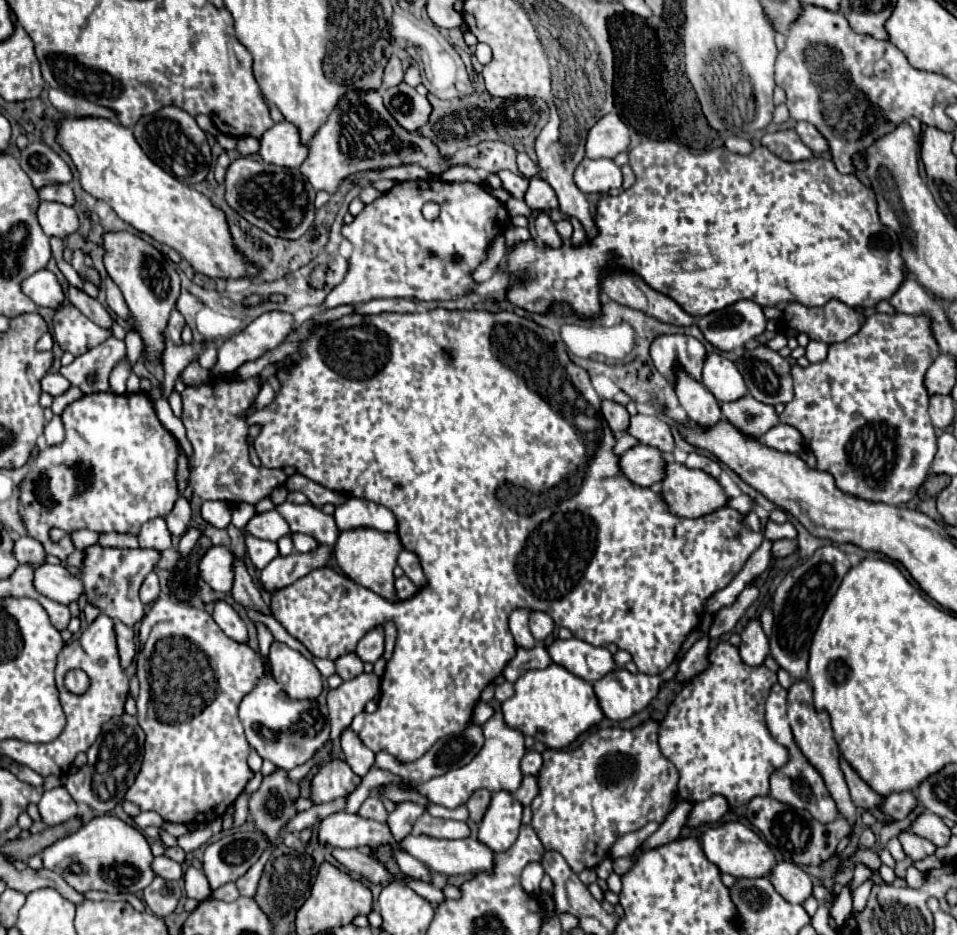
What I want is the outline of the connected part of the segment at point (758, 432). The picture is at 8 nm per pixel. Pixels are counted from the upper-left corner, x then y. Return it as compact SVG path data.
M749 394L735 402L719 402L719 406L727 422L731 422L749 438L759 440L767 430L779 426L779 414L775 412L775 406L763 404Z

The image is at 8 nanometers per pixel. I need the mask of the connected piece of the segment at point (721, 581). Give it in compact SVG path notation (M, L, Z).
M435 308L435 310L429 310L429 312L415 312L415 314L393 314L393 312L369 314L369 316L349 314L349 316L343 316L343 318L337 318L337 320L331 320L331 322L313 326L311 334L299 342L299 348L297 348L295 356L285 356L281 362L275 362L273 368L275 368L275 378L277 378L277 384L279 384L273 402L271 402L269 406L261 408L259 412L253 412L253 414L247 418L247 424L251 424L251 426L257 424L257 426L261 426L259 436L255 438L255 444L253 444L259 460L261 460L261 464L263 464L265 468L291 466L291 468L295 468L299 474L307 476L309 480L313 480L313 482L317 482L317 484L321 484L321 486L325 486L325 488L329 488L329 490L341 492L341 494L345 494L345 496L367 498L367 500L373 500L373 502L383 504L385 508L389 508L389 510L395 514L395 518L397 518L397 534L399 534L399 540L401 540L403 548L419 556L421 568L423 568L423 572L425 572L425 576L427 576L427 580L429 580L427 586L423 586L413 598L409 598L409 600L405 600L405 602L395 602L395 604L393 604L393 602L381 598L379 594L375 594L373 590L367 590L367 588L355 584L351 578L337 574L333 568L317 568L317 570L309 572L307 576L299 578L297 582L293 582L291 586L285 586L285 588L281 588L281 590L277 590L277 592L271 594L271 612L273 612L273 616L285 626L285 630L287 630L293 638L297 638L301 644L305 644L307 650L309 650L313 656L319 656L319 658L335 660L337 656L341 656L341 654L345 654L345 652L351 652L351 642L355 642L357 632L367 632L367 630L371 630L373 626L383 624L383 622L389 620L389 618L395 622L395 626L397 626L397 642L395 642L393 656L389 658L387 668L385 668L385 674L383 674L383 678L381 678L381 702L377 704L377 710L375 710L373 714L369 714L369 712L357 714L357 716L353 718L353 722L351 722L349 728L351 728L351 730L361 738L361 742L363 742L367 748L371 748L373 752L385 750L385 752L397 756L401 762L417 760L417 758L421 758L439 738L443 738L443 736L447 736L447 734L457 734L457 732L463 732L463 730L465 730L465 726L467 726L469 720L471 720L471 714L473 714L473 708L475 708L475 704L477 704L477 700L479 700L481 690L503 672L505 664L513 658L513 652L515 652L515 648L517 648L515 642L513 642L513 636L511 636L511 632L509 632L509 626L507 626L507 616L509 616L509 612L511 612L513 608L523 606L523 608L529 608L529 610L547 612L547 614L555 620L557 626L569 628L575 638L579 638L579 640L583 640L583 642L589 642L589 644L593 644L593 646L607 646L607 644L613 642L613 644L617 644L621 650L627 650L629 654L633 654L633 660L635 660L635 664L637 664L637 668L639 668L641 672L645 672L645 674L657 674L657 672L663 672L663 670L669 666L669 660L673 660L673 656L679 652L679 648L681 648L681 644L685 642L685 638L689 636L689 632L699 626L705 600L707 600L711 594L723 590L723 588L737 576L737 572L743 568L743 564L747 562L747 558L749 558L749 556L761 546L761 542L763 542L761 532L751 532L751 530L747 530L745 524L743 524L743 514L739 514L737 510L733 510L733 508L729 508L729 506L723 506L723 508L719 508L719 510L715 510L715 512L711 512L711 514L707 514L707 516L701 516L701 518L697 518L697 520L679 518L679 516L673 516L671 512L667 512L665 502L661 500L661 496L659 496L655 490L651 490L651 488L639 488L639 486L631 484L629 480L625 480L625 476L621 474L619 464L617 464L619 458L613 454L615 436L613 436L613 432L609 430L607 424L605 424L605 430L603 430L603 416L601 416L601 408L599 408L601 398L597 396L595 388L591 386L591 380L589 380L587 370L583 370L581 366L577 366L577 364L567 356L567 350L565 350L565 348L561 348L559 344L553 344L553 342L549 340L549 332L547 332L543 326L539 326L537 322L533 322L533 320L529 320L529 318L517 316L517 314L513 314L513 312Z

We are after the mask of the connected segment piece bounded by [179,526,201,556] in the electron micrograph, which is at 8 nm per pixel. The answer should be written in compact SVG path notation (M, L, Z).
M189 526L189 528L187 528L187 532L183 534L181 542L179 542L179 552L181 552L183 556L185 556L185 554L189 554L189 552L191 552L191 548L195 546L195 542L199 540L199 536L201 536L199 528L195 528L195 526Z

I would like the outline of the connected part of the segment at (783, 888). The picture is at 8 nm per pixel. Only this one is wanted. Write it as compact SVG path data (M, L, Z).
M777 862L773 870L767 874L769 882L775 886L775 890L785 896L785 900L793 904L803 904L811 896L811 878L807 872L803 872L793 862Z

